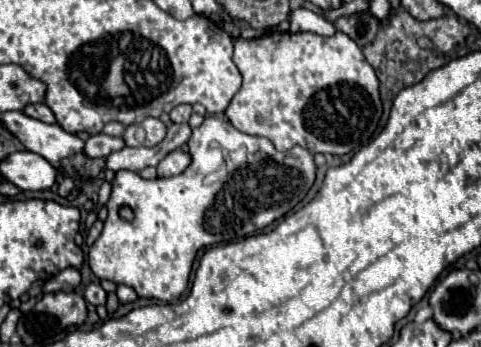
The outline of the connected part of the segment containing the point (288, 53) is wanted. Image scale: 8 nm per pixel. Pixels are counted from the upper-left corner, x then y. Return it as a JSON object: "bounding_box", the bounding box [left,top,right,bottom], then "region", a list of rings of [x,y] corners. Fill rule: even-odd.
{"bounding_box":[226,32,382,156],"region":[[[272,32],[250,40],[238,38],[234,42],[234,62],[242,72],[242,86],[226,108],[226,116],[240,132],[264,136],[282,152],[292,146],[302,146],[312,154],[322,152],[334,156],[358,150],[374,136],[382,116],[378,78],[358,44],[342,32],[336,32],[330,38],[312,32]]]}

